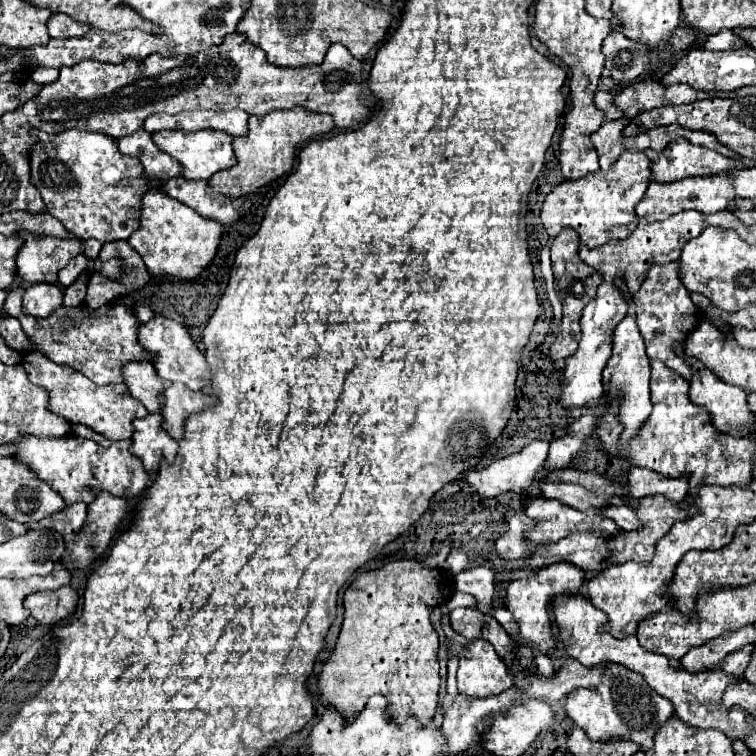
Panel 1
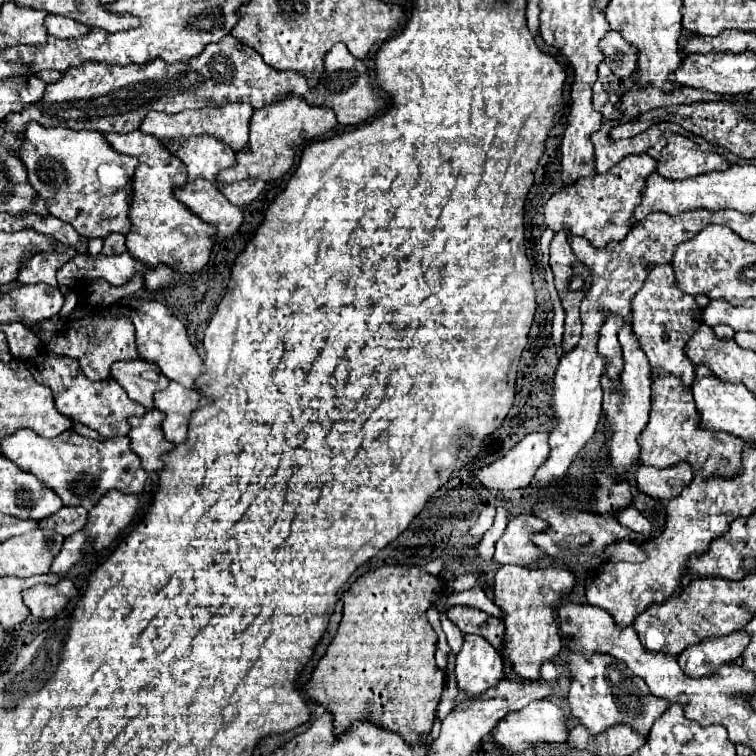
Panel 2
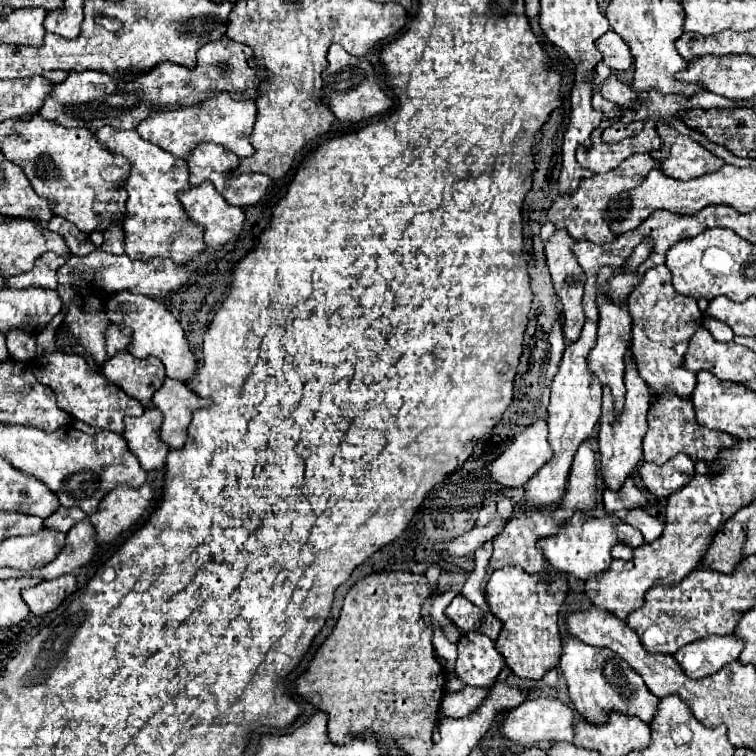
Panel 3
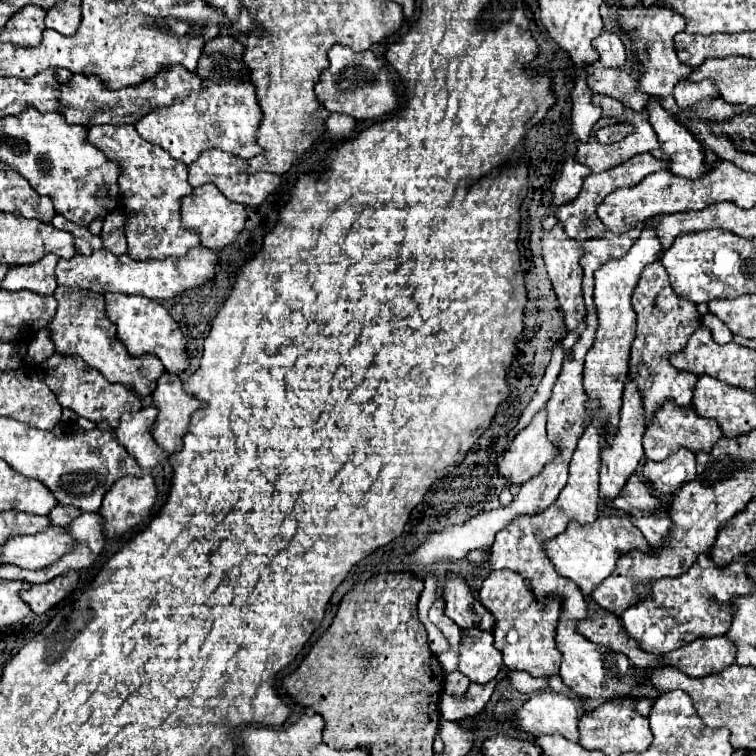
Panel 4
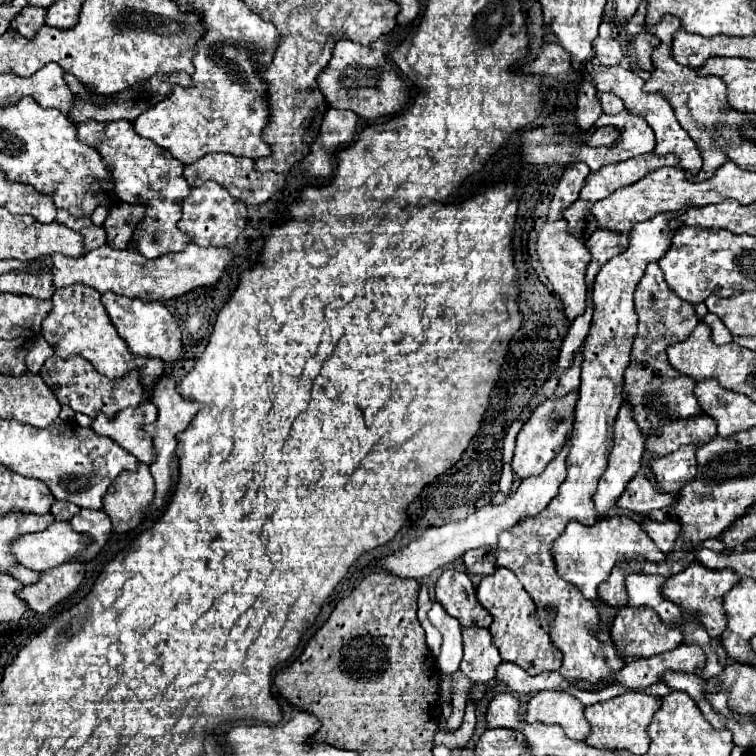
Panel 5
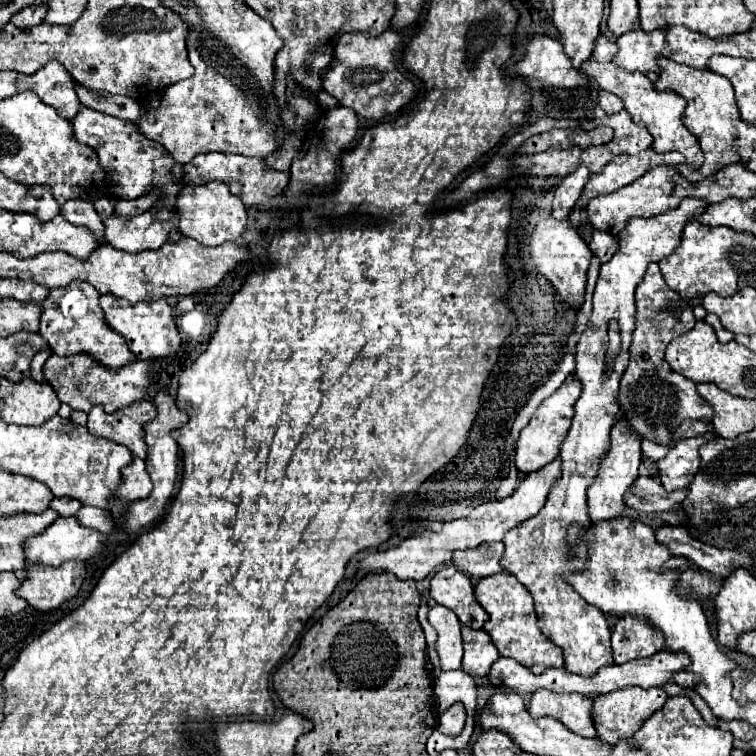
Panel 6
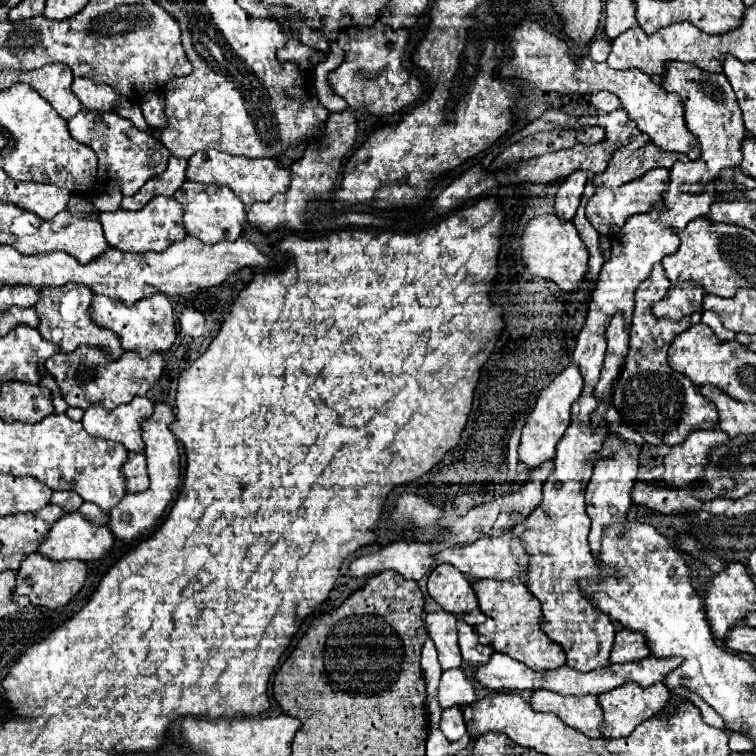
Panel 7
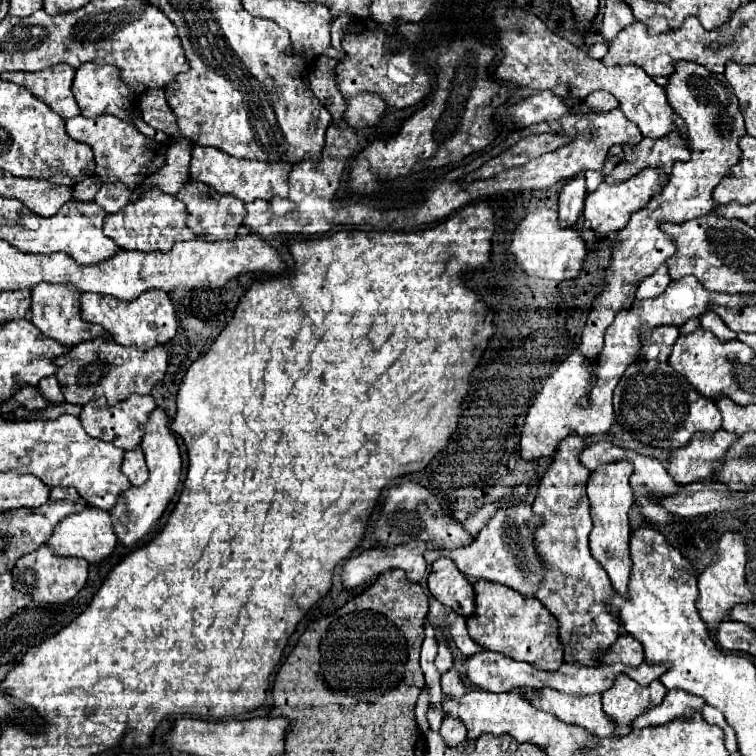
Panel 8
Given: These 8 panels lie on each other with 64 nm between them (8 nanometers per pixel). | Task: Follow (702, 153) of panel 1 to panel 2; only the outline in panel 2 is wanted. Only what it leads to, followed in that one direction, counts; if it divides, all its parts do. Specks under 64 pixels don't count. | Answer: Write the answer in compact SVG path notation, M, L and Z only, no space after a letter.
M666 132L664 138L666 146L660 152L656 170L668 180L686 180L704 172L714 172L730 166L728 160L724 160L720 154L702 150L700 144L692 142L686 136Z

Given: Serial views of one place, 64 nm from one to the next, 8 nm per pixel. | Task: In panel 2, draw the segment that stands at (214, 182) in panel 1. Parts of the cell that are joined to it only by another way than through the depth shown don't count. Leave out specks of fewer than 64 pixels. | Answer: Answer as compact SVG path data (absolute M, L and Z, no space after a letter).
M280 96L280 100L274 100L260 110L254 112L250 120L250 148L248 152L236 154L238 164L230 170L224 170L218 174L220 182L232 184L242 178L260 178L260 180L278 180L282 178L294 164L294 154L300 146L304 146L307 140L326 134L336 126L336 116L330 108L310 106L302 96Z

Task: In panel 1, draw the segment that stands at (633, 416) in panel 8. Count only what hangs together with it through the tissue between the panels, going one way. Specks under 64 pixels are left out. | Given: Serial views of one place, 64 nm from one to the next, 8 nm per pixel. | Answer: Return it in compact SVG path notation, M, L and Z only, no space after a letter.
M672 262L668 266L652 266L642 288L636 292L636 296L632 300L636 304L636 324L644 338L648 358L664 362L668 368L678 372L684 380L690 380L692 368L684 358L680 358L674 352L674 346L680 344L682 340L686 340L688 334L694 328L698 328L704 318L702 318L702 310L698 306L694 306L694 302L690 300L688 290L680 284L678 264Z

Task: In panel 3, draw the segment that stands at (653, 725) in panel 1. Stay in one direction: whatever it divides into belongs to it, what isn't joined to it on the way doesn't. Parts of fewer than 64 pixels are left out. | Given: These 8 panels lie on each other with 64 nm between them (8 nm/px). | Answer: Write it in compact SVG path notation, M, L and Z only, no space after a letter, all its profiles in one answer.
M572 634L562 636L562 658L560 658L560 670L566 678L570 700L574 708L584 716L588 722L604 722L606 712L618 710L628 716L638 716L644 722L650 722L656 714L658 700L644 684L640 674L636 674L626 660L622 660L616 652L608 648L596 648L588 646L582 640L578 640Z

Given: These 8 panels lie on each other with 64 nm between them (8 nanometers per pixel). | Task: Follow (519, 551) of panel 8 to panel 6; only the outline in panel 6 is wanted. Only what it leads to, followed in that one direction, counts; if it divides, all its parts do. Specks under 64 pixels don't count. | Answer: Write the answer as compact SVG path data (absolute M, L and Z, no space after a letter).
M486 542L476 548L452 552L450 562L468 576L484 578L498 572L506 572L506 568L500 562L502 556L504 556L504 542Z

